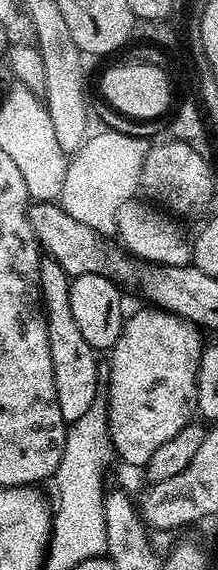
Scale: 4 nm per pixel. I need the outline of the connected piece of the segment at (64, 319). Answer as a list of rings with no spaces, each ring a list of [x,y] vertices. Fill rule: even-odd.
[[[51,259],[43,260],[40,281],[52,351],[52,369],[56,379],[56,399],[60,403],[60,415],[67,423],[87,414],[88,407],[92,407],[92,399],[100,395],[98,361],[94,358],[97,357],[96,350],[90,346],[88,339],[84,339],[84,335],[80,335],[80,327],[76,327],[76,319],[72,319],[71,280],[71,276],[61,269],[60,263]]]

